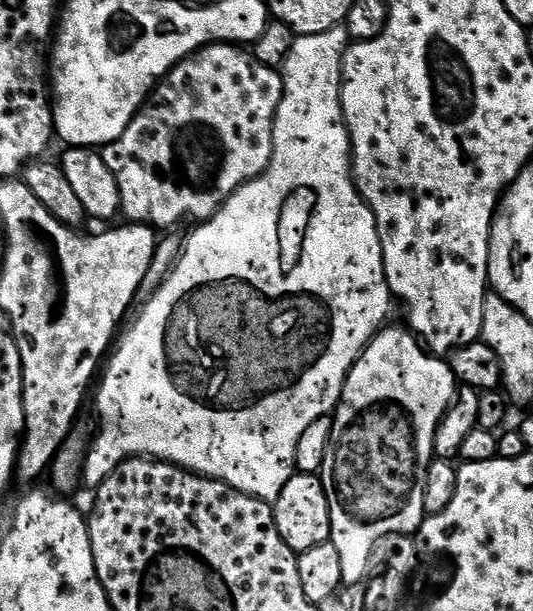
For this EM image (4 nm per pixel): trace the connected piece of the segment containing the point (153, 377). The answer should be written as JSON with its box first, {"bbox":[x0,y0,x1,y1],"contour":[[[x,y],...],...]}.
{"bbox":[82,25,394,504],"contour":[[[343,25],[321,34],[301,34],[297,37],[282,67],[284,95],[278,104],[272,129],[272,162],[268,169],[253,182],[239,186],[217,214],[193,229],[196,231],[189,236],[188,242],[186,238],[183,243],[180,258],[168,273],[168,279],[156,289],[154,297],[143,303],[144,311],[137,316],[136,323],[128,331],[123,331],[124,339],[122,334],[99,375],[95,390],[100,431],[97,434],[95,431],[88,459],[84,462],[82,482],[85,487],[98,488],[127,458],[154,458],[172,462],[183,470],[191,470],[205,478],[225,482],[238,492],[246,492],[263,502],[274,504],[278,496],[282,496],[282,488],[297,473],[298,442],[305,435],[306,428],[310,428],[314,420],[329,417],[340,403],[342,388],[352,371],[352,365],[360,359],[360,353],[368,347],[368,343],[380,333],[387,323],[384,321],[388,318],[388,309],[394,305],[392,290],[384,275],[382,240],[378,236],[374,212],[364,202],[356,188],[356,180],[352,177],[352,141],[340,103],[344,53],[348,51],[349,45],[348,32]]]}

